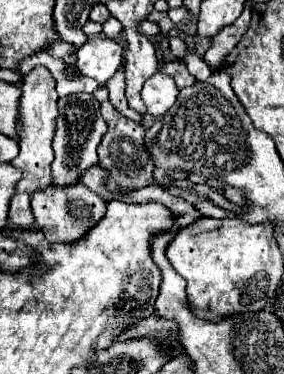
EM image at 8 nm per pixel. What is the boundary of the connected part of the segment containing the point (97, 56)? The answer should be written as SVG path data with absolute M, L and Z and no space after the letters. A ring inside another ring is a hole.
M88 38L78 48L78 70L104 84L122 66L122 46L112 38Z

